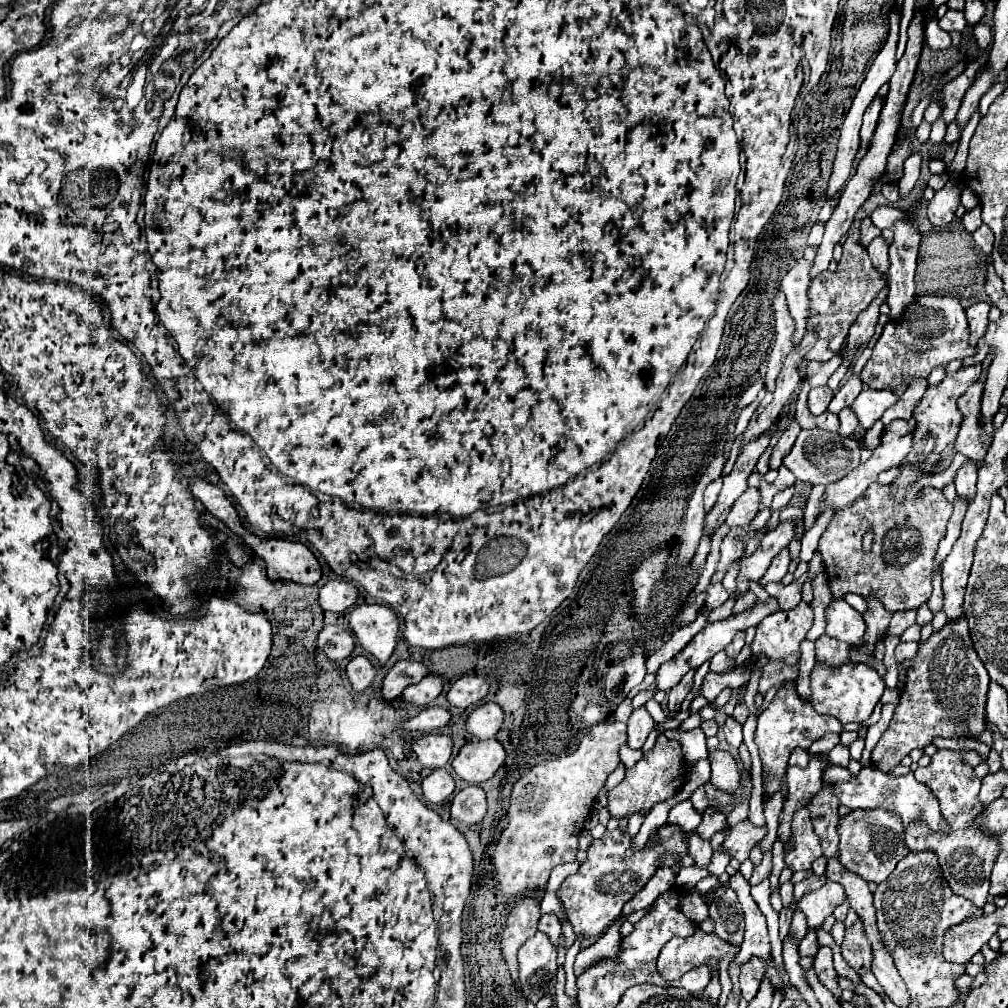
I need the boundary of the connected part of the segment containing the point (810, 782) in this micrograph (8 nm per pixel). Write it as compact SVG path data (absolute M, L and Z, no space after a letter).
M810 753L810 761L806 767L788 767L788 799L784 803L780 815L778 837L786 843L790 839L790 819L794 811L804 807L810 797L814 797L822 789L822 769L826 767L826 759L822 753Z

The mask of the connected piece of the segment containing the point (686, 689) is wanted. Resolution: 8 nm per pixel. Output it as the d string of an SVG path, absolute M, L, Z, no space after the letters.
M690 669L690 673L686 673L682 677L682 681L668 691L668 709L670 709L670 717L674 717L680 711L680 703L684 701L684 697L690 693L692 689L692 679L694 679L694 671Z

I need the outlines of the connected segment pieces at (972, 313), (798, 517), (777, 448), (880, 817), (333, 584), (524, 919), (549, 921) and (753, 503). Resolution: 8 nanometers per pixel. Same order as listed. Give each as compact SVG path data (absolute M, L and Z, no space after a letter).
M974 303L972 307L966 309L966 317L968 317L968 325L970 325L970 343L976 345L978 339L986 333L986 325L988 325L988 311L990 311L990 303Z
M794 505L784 507L780 511L780 521L788 521L788 519L792 519L796 523L796 537L802 537L802 531L804 531L804 527L802 527L802 521L804 521L802 509L800 507L794 507Z
M792 417L792 419L790 419L790 425L784 429L782 437L778 439L778 443L772 447L772 457L770 457L770 467L772 467L772 469L778 469L778 467L782 465L782 459L784 459L784 455L790 451L790 447L794 445L798 433L800 433L800 425L798 425L798 421L794 421L794 417Z
M854 809L848 815L840 817L838 823L840 835L840 863L858 873L866 881L884 881L896 867L896 863L908 853L904 843L904 829L898 817L886 813L884 809Z
M328 581L328 583L322 585L318 601L320 601L322 609L342 613L356 603L356 597L358 597L358 589L352 583L348 583L348 581Z
M526 897L526 899L518 899L510 911L508 911L508 919L502 931L502 939L500 939L500 951L504 955L506 967L511 974L515 983L519 982L519 970L517 963L517 952L520 945L526 941L530 935L534 935L536 931L536 921L540 917L540 907L536 905L534 899Z
M542 913L540 921L538 921L538 929L544 931L552 939L554 945L558 945L558 937L560 937L562 927L560 927L560 921L558 921L558 917L554 913Z
M748 487L738 497L738 501L732 505L732 509L726 517L726 525L728 527L744 527L754 519L756 513L758 513L758 489Z

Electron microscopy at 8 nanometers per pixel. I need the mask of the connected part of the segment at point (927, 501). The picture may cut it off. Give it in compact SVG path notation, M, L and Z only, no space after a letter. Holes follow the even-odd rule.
M872 483L866 493L862 493L862 497L858 497L858 501L854 501L854 505L850 505L850 509L840 509L828 529L824 531L824 535L820 537L818 543L818 551L822 555L826 573L828 573L828 581L830 581L830 589L834 599L842 597L844 593L858 593L858 595L868 595L874 593L888 611L896 613L896 611L904 611L904 609L918 609L924 601L928 601L930 593L932 593L932 559L938 547L938 541L944 537L946 533L946 523L952 515L952 503L948 503L942 495L940 489L934 487L922 487L922 491L918 493L918 497L908 497L904 503L896 503L892 499L888 499L888 485L880 485L880 483ZM872 527L874 529L874 543L872 543L872 551L864 553L862 551L862 535L864 531Z

